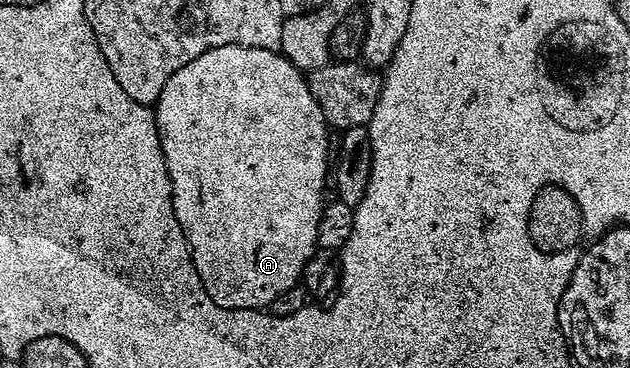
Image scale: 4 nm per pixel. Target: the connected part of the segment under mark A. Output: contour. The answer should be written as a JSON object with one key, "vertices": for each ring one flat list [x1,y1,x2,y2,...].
{"vertices":[[241,45,214,47,210,51,198,55,198,59,190,59,190,63,186,63,186,67,178,67,178,71,174,71,174,75,170,75,170,79,166,79,166,83,162,87,162,95,155,103,154,112,156,115,158,135,160,136,162,155,166,159,166,167,168,168,170,183,172,184,172,206,174,207,174,215,182,227,184,238,188,244,188,250,192,253,192,262,196,268,196,274,198,275,198,279,202,279,202,287,206,291,206,295,210,295,210,299,214,299,214,303,218,303,218,307,226,307,227,309,267,310,270,302,278,299,278,295,282,295,282,291,290,291,301,284,306,263,316,254,318,248,316,244,316,240,318,239,318,219,322,215,326,204,324,184,326,184,327,181,329,184,330,181,330,149,328,153,328,133,330,134,330,126,326,118,322,115,322,107,318,107,314,95,310,95,307,76,305,76,302,70,294,63,290,63,283,53,275,49,255,49,254,47,242,47]]}

